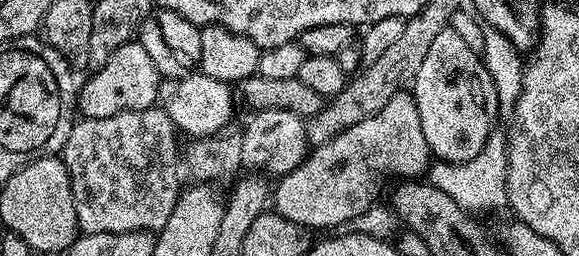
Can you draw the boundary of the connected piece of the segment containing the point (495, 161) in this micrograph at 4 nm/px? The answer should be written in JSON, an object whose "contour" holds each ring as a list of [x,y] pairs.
{"contour":[[[497,126],[486,138],[486,144],[474,158],[461,164],[451,164],[445,160],[429,163],[426,173],[427,183],[438,186],[442,194],[450,194],[458,206],[473,214],[488,212],[491,208],[504,208],[508,202],[508,134]]]}

